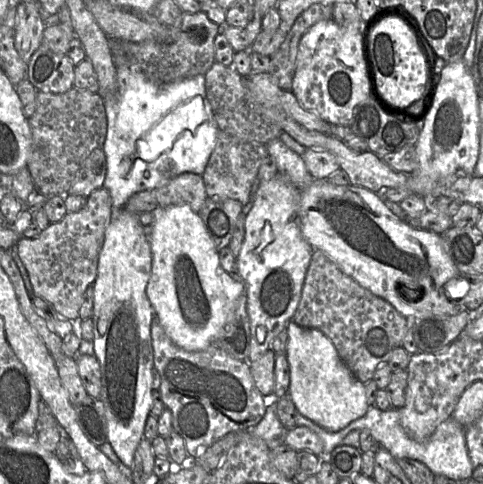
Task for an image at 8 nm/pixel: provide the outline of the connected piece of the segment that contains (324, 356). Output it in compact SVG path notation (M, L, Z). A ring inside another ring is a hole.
M294 321L287 325L285 356L290 369L287 396L301 415L320 427L338 432L367 412L365 384L359 381L340 358L333 342L320 330L305 328Z

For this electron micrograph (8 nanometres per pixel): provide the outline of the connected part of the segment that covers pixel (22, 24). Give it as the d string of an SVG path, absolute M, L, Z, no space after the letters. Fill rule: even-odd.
M23 1L16 12L15 47L20 58L28 64L31 56L42 44L45 29L43 18L34 6Z

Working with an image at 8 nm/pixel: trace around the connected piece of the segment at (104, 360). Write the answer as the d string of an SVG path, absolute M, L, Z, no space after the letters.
M112 208L112 219L107 226L104 234L104 241L99 252L98 257L98 267L97 267L97 276L93 283L93 347L94 347L94 356L98 359L101 370L101 395L100 399L104 405L105 418L107 424L107 441L110 443L114 452L116 453L120 462L127 468L131 468L134 462L134 454L138 447L139 442L144 438L144 428L145 423L150 415L150 410L152 406L152 383L153 383L153 372L154 372L154 355L153 355L153 346L151 339L151 326L155 313L153 307L150 303L150 300L147 296L147 285L150 279L151 270L152 270L152 253L149 236L146 235L143 228L138 222L136 217L138 213L131 213L125 208L121 208L117 211L113 211Z

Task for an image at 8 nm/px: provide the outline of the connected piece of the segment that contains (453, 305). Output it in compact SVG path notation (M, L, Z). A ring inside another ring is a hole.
M314 179L307 188L301 190L298 220L305 240L314 250L322 251L344 274L389 302L404 317L418 313L448 316L462 309L456 300L461 298L457 298L454 289L449 286L445 292L445 285L460 273L445 251L441 236L430 230L413 227L400 219L376 192L361 186L337 186L327 179Z

